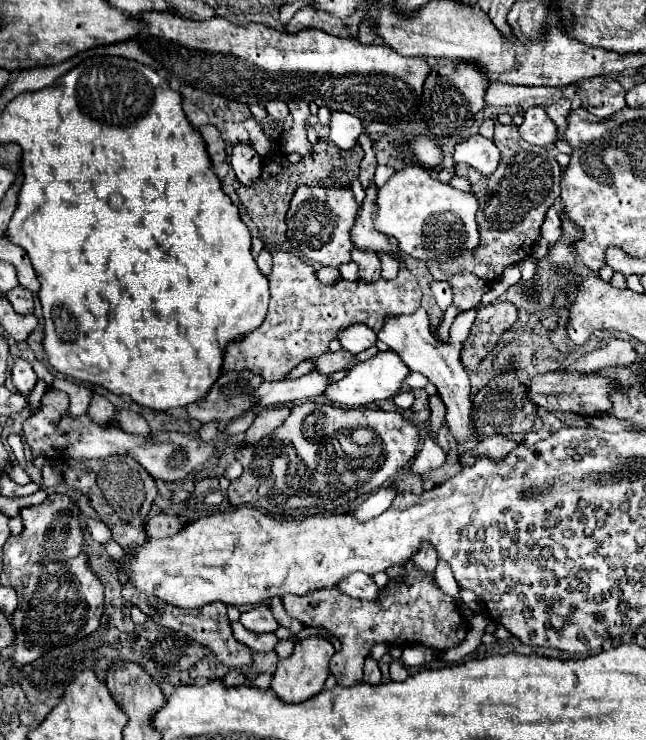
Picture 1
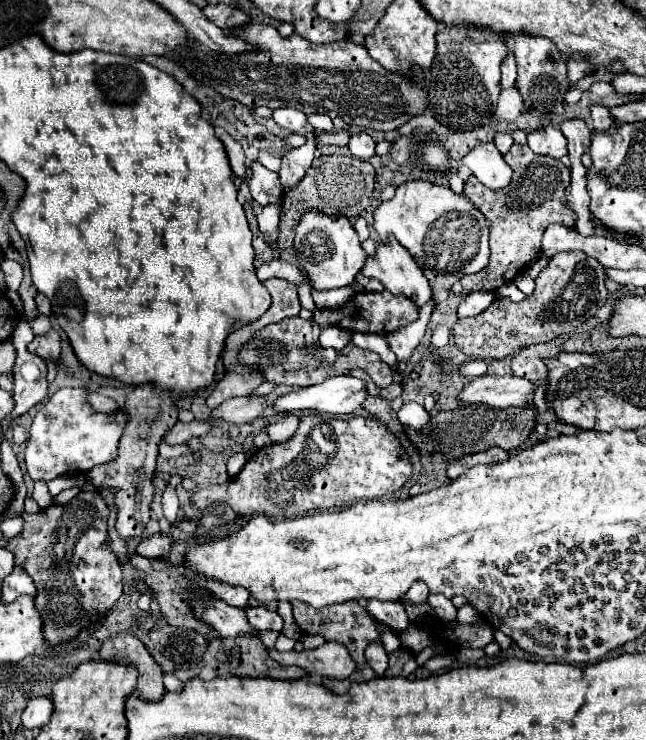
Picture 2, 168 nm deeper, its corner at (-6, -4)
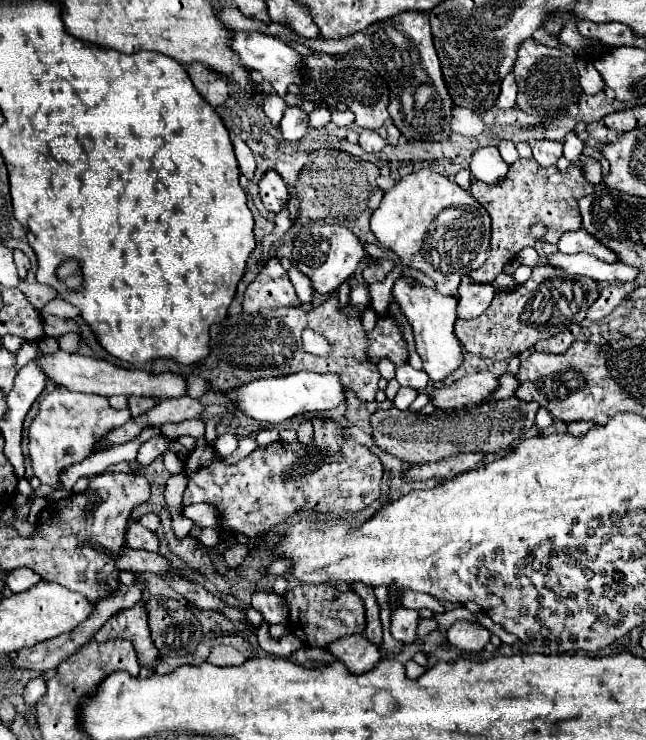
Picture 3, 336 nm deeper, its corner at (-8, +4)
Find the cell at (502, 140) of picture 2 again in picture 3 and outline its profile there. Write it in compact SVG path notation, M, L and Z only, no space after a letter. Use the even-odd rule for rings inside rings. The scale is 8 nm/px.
M503 140L499 144L499 152L501 152L501 156L503 156L503 160L507 164L513 164L515 160L519 160L519 152L517 152L517 148L515 148L515 144L511 140Z

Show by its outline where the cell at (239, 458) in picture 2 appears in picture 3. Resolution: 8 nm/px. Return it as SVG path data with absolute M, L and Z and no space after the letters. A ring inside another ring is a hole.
M221 434L217 440L215 440L215 450L217 450L217 454L221 456L221 458L227 458L231 452L235 452L235 448L237 448L237 436L233 436L233 434Z

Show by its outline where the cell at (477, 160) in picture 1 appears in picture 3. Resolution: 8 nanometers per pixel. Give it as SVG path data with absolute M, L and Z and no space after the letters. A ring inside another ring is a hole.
M495 146L479 148L473 154L469 168L471 168L473 176L485 184L497 184L499 180L503 180L503 176L509 170L509 166L505 164L505 160L501 158L501 154Z

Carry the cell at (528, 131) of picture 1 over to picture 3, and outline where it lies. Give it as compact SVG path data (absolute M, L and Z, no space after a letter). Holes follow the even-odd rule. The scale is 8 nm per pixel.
M537 140L533 142L533 158L541 166L555 166L561 158L563 142L549 142L549 140Z

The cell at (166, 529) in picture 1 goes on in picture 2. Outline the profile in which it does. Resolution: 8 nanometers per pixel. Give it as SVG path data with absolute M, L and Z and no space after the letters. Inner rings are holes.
M157 532L157 534L141 540L141 544L137 546L137 554L145 556L145 558L167 556L171 552L171 544L173 544L173 536L171 534Z

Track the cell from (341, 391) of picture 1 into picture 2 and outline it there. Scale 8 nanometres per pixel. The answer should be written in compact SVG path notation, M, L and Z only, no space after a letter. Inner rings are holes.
M351 374L333 376L317 386L295 388L275 402L277 412L315 410L321 414L349 416L367 400L367 382Z

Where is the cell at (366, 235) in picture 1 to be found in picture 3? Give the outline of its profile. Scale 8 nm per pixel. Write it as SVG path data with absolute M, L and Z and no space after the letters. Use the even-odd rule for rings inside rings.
M401 276L393 286L393 298L399 304L401 312L409 320L413 328L415 338L415 352L423 360L423 370L433 382L441 382L447 376L451 376L461 364L463 364L463 350L461 344L453 332L453 322L457 318L455 314L455 296L443 296L437 290L431 290L411 278Z

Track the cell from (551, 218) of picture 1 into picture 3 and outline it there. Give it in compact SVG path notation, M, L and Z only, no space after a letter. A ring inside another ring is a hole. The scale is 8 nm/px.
M575 230L575 232L565 232L559 240L559 250L565 254L575 254L575 252L587 252L603 262L615 262L617 256L615 252L611 252L609 248L603 248L603 244L599 244L599 240L595 240L589 232Z

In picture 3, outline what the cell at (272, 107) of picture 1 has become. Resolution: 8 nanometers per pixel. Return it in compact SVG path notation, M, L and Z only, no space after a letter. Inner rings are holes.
M297 106L287 108L279 128L285 142L297 142L307 134L307 114Z

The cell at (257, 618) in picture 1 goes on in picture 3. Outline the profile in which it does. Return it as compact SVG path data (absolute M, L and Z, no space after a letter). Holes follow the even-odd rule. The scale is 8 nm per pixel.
M255 592L253 602L255 608L265 616L269 624L285 624L289 620L289 606L283 596L275 592Z

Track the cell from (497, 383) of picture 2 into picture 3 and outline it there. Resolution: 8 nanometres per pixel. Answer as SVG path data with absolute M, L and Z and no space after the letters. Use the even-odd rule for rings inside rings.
M477 372L453 382L451 386L431 390L429 402L435 406L435 410L457 410L469 404L479 404L483 398L493 394L497 386L499 380L493 374Z

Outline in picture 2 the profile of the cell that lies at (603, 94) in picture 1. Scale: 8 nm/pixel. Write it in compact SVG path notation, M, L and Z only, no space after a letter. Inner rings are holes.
M591 104L591 126L593 130L605 132L613 126L615 118L611 116L611 108L603 106L603 104Z

